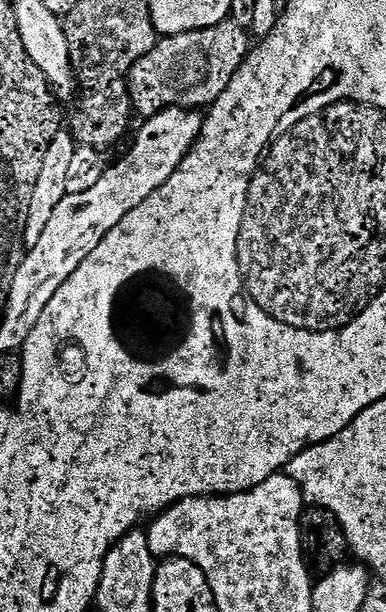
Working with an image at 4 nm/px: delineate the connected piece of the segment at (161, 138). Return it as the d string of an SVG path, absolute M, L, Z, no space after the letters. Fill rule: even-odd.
M166 107L156 111L139 130L131 150L127 156L110 167L108 165L99 180L91 184L95 189L95 208L93 216L89 214L89 208L85 208L85 214L81 218L81 212L77 212L77 218L69 218L69 202L58 201L53 214L47 219L45 226L51 230L51 250L75 250L77 246L95 248L98 243L107 237L120 225L121 221L129 213L135 212L148 197L159 191L159 188L167 182L180 162L191 151L202 132L202 115L183 110L184 107ZM167 140L175 140L175 148L167 144ZM159 160L167 160L167 164L159 164Z

